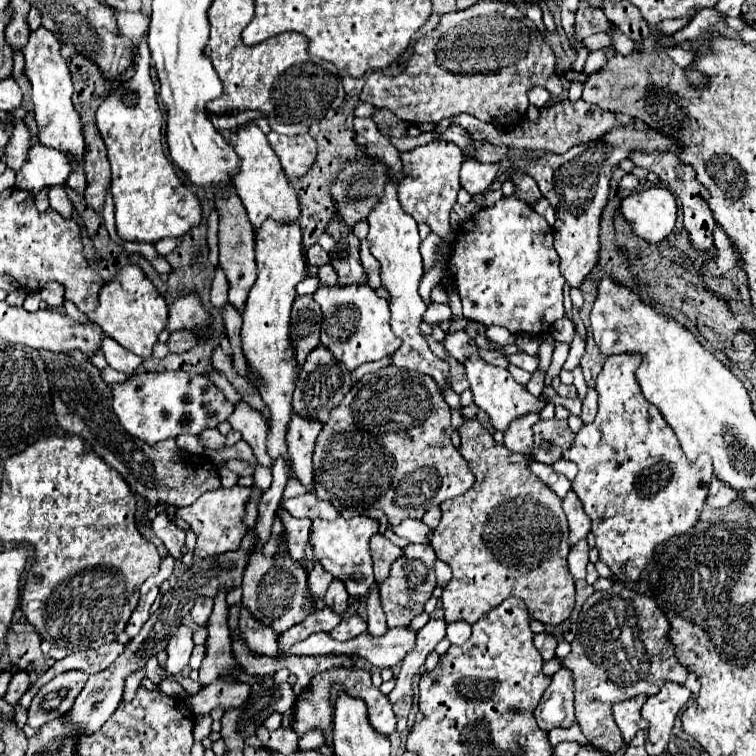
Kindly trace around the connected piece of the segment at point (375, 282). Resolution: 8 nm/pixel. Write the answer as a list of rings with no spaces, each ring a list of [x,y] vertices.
[[[366,239],[362,241],[360,251],[362,251],[362,265],[364,265],[364,271],[366,271],[366,275],[368,275],[368,285],[376,291],[376,295],[388,299],[388,291],[380,285],[380,265],[378,265],[378,261],[370,255]]]

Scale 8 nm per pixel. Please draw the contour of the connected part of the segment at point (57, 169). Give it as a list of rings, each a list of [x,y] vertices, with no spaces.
[[[36,141],[28,149],[26,163],[16,171],[16,187],[36,195],[44,187],[64,185],[70,175],[70,163],[60,149],[52,149]]]

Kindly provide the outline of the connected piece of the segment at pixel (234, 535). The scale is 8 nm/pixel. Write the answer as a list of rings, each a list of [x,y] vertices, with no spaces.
[[[234,485],[230,489],[220,487],[200,495],[192,505],[180,507],[176,511],[176,517],[184,519],[198,537],[194,547],[194,557],[216,557],[220,553],[240,547],[240,541],[248,531],[244,529],[244,523],[242,523],[244,501],[248,501],[248,497],[250,497],[250,487],[240,487],[240,485]]]

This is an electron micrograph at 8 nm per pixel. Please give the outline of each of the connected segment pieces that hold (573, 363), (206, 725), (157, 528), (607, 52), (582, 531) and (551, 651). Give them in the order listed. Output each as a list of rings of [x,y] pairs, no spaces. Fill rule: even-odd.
[[[576,335],[572,345],[570,345],[570,353],[568,353],[568,359],[566,363],[562,365],[564,371],[574,371],[576,367],[580,367],[580,361],[582,361],[582,355],[584,355],[584,341]]]
[[[202,717],[200,721],[196,721],[194,725],[194,739],[202,741],[204,737],[210,735],[210,725],[212,725],[212,717]]]
[[[158,513],[158,515],[156,515],[156,519],[152,521],[152,531],[154,531],[154,535],[166,545],[168,553],[170,553],[174,559],[180,559],[180,557],[182,557],[180,549],[184,547],[186,533],[184,533],[184,529],[180,529],[178,525],[170,523],[168,517],[166,517],[166,513]]]
[[[606,47],[606,49],[592,51],[592,53],[588,55],[586,65],[584,65],[584,73],[586,73],[586,75],[592,75],[592,73],[600,71],[614,55],[616,55],[616,49],[614,49],[614,47]]]
[[[570,491],[564,497],[564,513],[568,517],[568,527],[570,527],[570,547],[576,545],[580,539],[586,539],[586,535],[590,533],[590,521],[588,515],[584,513],[580,499],[576,497],[574,491]]]
[[[536,633],[534,635],[534,645],[540,651],[540,655],[544,657],[544,661],[550,661],[556,655],[556,647],[558,647],[558,639],[554,633]]]

